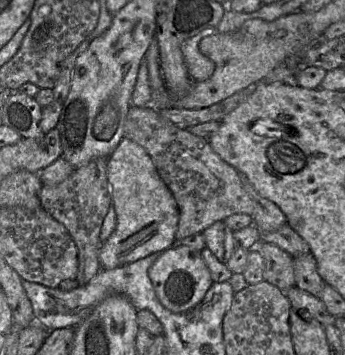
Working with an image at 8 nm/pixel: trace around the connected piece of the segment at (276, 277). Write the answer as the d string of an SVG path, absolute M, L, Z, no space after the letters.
M260 242L257 248L264 260L264 281L284 293L295 286L293 257L271 243Z

